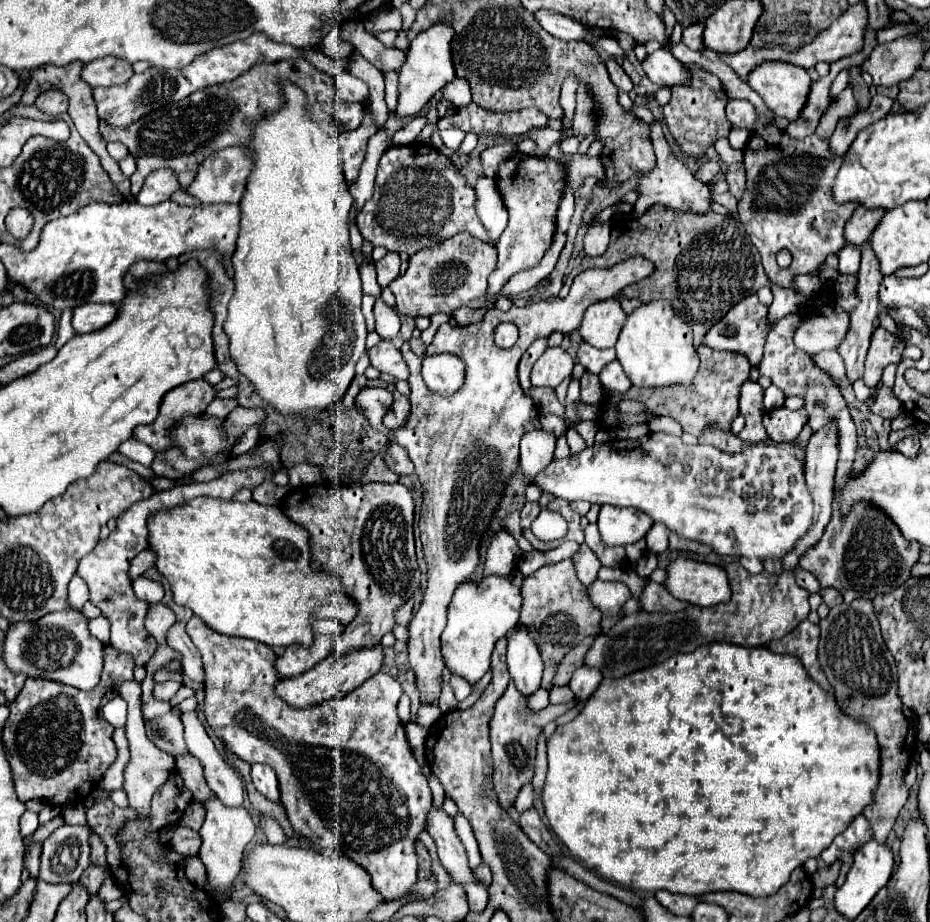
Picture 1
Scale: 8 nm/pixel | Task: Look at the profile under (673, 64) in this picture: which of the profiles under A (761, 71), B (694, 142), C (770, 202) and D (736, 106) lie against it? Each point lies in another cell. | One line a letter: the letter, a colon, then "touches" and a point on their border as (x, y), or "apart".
A: apart
B: touches (689, 77)
C: touches (675, 55)
D: apart

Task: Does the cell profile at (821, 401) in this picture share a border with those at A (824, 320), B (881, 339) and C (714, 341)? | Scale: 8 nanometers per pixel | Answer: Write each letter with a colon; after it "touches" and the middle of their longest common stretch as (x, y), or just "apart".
A: touches (793, 339)
B: apart
C: touches (763, 345)

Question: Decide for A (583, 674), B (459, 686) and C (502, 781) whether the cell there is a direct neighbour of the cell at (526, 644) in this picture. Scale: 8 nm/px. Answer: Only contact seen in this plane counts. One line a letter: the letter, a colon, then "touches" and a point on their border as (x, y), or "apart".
A: apart
B: apart
C: touches (518, 690)

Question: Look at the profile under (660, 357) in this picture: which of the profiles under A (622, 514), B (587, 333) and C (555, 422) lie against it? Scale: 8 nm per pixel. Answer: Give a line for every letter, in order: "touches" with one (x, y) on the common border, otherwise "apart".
A: apart
B: touches (620, 330)
C: apart

